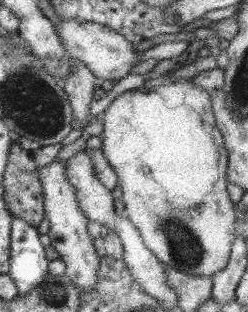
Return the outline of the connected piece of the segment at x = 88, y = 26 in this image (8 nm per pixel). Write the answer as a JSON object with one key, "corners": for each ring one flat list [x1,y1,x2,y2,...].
{"corners":[[77,18,66,20,56,27,59,39,63,44,65,55,82,61,97,77,98,82,106,79,118,81,129,74,129,70,136,65,137,53,133,50,133,43,125,39,120,33,105,25,79,21]]}

